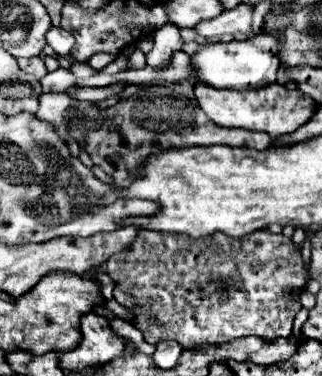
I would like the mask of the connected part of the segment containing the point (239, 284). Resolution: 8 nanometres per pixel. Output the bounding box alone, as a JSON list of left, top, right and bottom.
[106,230,306,350]

